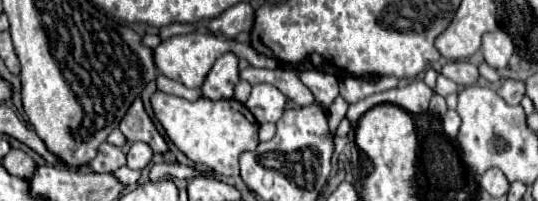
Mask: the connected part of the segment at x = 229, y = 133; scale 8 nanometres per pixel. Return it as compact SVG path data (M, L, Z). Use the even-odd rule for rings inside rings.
M157 91L151 97L151 105L155 117L163 125L167 137L177 145L177 149L185 153L191 161L201 163L219 175L239 175L239 155L259 145L259 123L255 121L251 111L237 99L187 101Z

